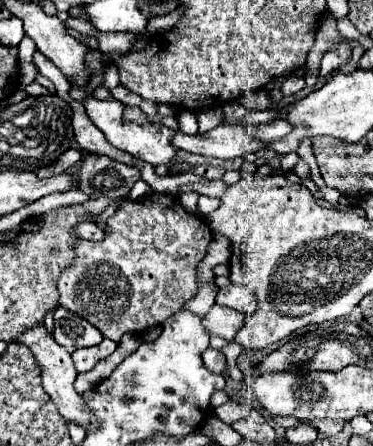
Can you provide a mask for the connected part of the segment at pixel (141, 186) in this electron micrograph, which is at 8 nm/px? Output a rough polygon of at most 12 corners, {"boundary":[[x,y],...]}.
{"boundary":[[140,179],[132,187],[129,197],[137,200],[149,196],[151,187]]}

